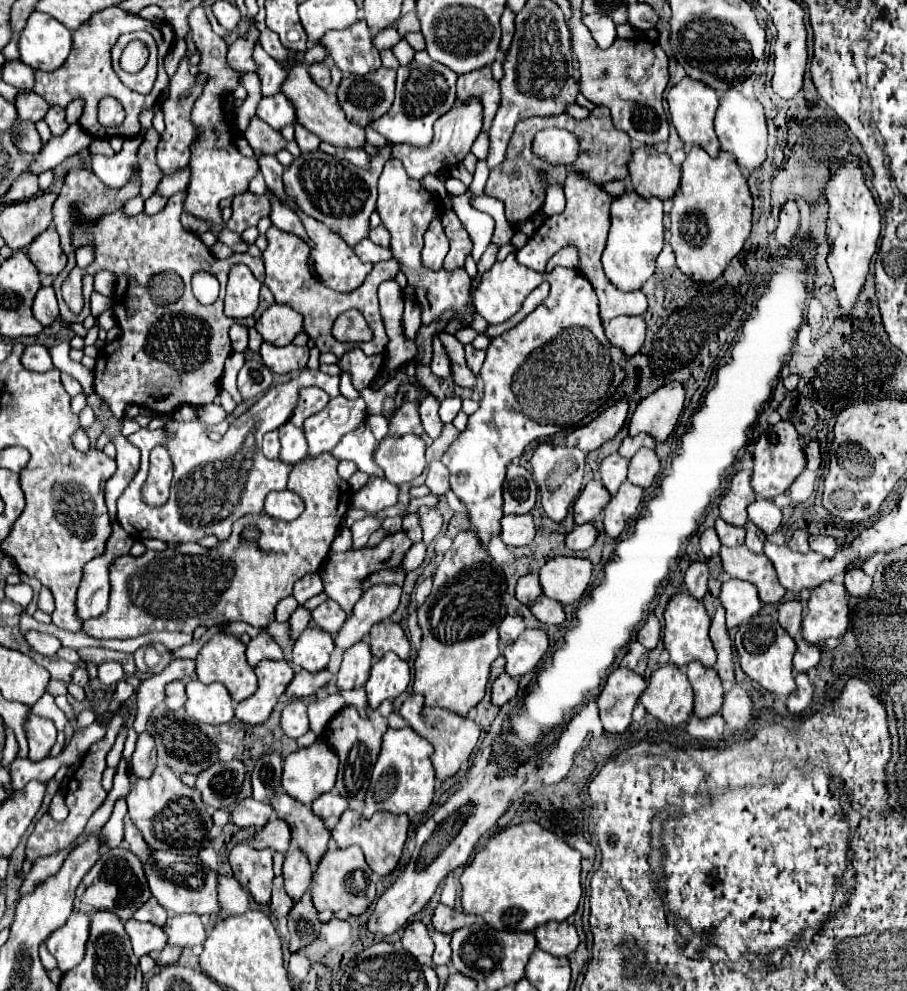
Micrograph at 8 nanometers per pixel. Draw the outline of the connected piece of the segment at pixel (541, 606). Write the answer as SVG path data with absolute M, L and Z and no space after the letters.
M541 595L539 601L531 603L531 611L543 625L561 625L565 621L563 605L559 605L557 601L553 601L545 595Z

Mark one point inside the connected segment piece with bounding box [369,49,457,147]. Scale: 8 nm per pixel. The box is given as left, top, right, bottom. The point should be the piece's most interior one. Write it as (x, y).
(425, 89)

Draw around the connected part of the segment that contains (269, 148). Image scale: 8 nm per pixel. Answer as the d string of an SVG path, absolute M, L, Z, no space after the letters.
M251 117L249 127L245 131L245 139L249 141L249 145L255 151L255 157L263 157L263 155L275 155L281 149L291 151L293 155L297 155L297 145L287 143L281 133L275 133L265 121L259 121L259 117Z

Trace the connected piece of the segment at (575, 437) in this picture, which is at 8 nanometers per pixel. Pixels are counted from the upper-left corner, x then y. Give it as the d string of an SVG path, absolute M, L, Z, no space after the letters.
M615 403L597 415L589 425L575 429L567 439L567 447L579 447L583 453L599 449L603 443L613 439L627 419L627 403Z

